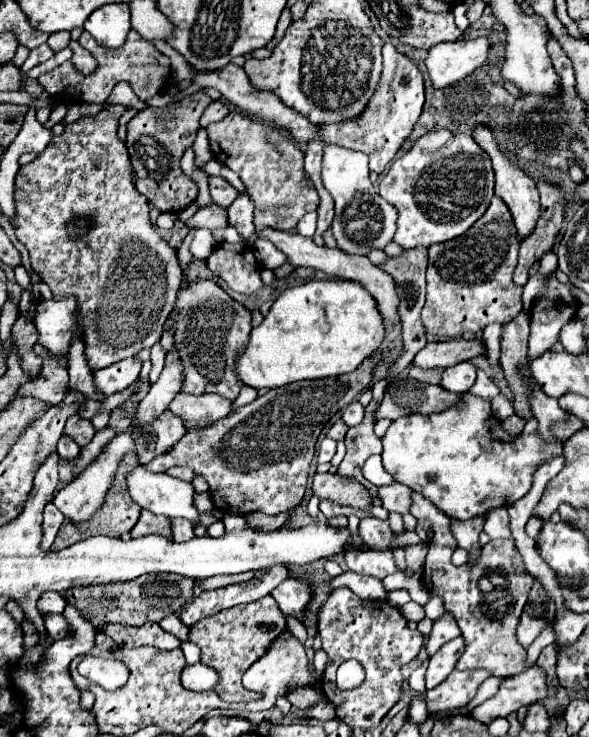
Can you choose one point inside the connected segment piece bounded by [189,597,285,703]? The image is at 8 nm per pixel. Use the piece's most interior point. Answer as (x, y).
(232, 640)

